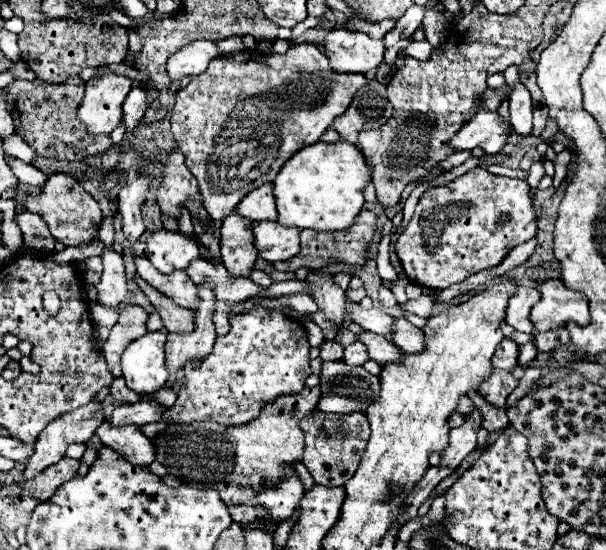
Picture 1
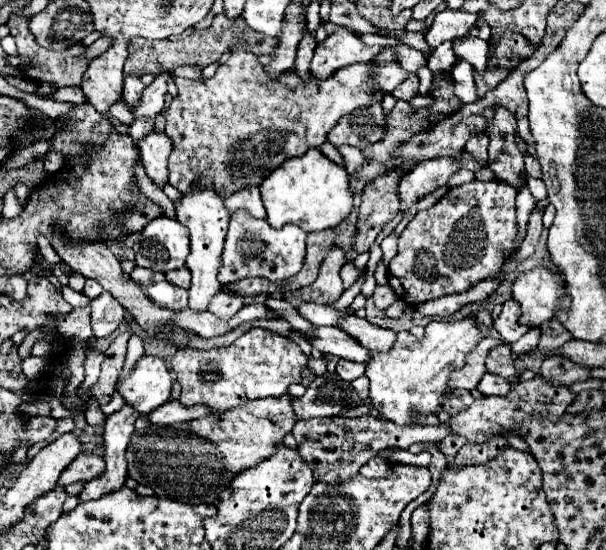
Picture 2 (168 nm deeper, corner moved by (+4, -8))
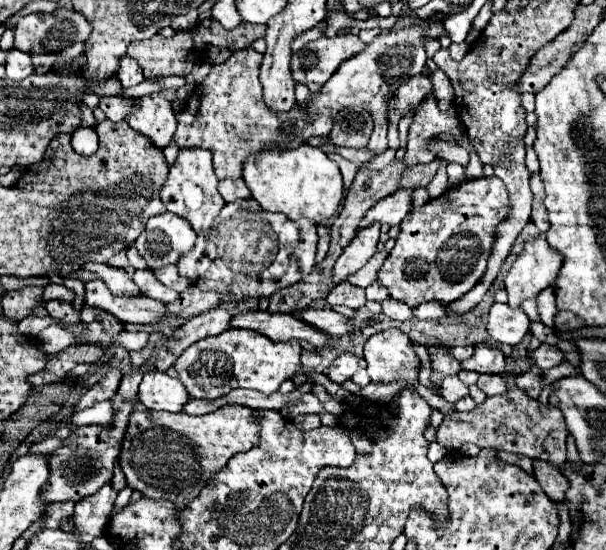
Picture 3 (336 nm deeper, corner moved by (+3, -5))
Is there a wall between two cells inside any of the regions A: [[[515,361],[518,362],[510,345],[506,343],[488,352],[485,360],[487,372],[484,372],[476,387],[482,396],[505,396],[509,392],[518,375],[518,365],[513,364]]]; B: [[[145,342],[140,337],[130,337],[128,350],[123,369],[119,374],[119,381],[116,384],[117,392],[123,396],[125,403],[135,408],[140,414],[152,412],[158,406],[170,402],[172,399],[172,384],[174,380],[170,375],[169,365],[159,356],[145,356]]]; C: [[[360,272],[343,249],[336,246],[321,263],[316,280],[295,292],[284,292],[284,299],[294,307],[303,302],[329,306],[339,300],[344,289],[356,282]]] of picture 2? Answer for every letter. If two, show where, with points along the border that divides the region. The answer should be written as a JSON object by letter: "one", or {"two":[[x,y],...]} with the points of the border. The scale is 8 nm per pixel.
{"A":{"two":[[487,371],[500,375],[512,382]]},"B":{"two":[[143,354],[129,371],[120,378]]},"C":{"two":[[347,258],[339,270],[339,276],[344,288]]}}

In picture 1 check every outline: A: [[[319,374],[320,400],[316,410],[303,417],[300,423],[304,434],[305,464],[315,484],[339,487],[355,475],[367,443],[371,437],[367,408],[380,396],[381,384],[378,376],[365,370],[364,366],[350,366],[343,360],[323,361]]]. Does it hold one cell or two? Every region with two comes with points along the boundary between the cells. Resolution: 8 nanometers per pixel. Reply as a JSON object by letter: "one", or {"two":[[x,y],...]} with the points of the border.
{"A":{"two":[[316,409],[332,413],[349,413],[356,410],[365,412]]}}

